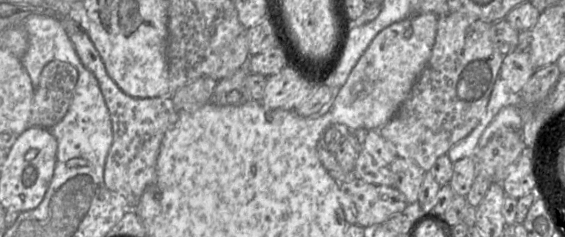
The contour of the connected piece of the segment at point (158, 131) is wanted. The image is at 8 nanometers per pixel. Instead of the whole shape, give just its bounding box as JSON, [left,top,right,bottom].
[59,18,180,209]

